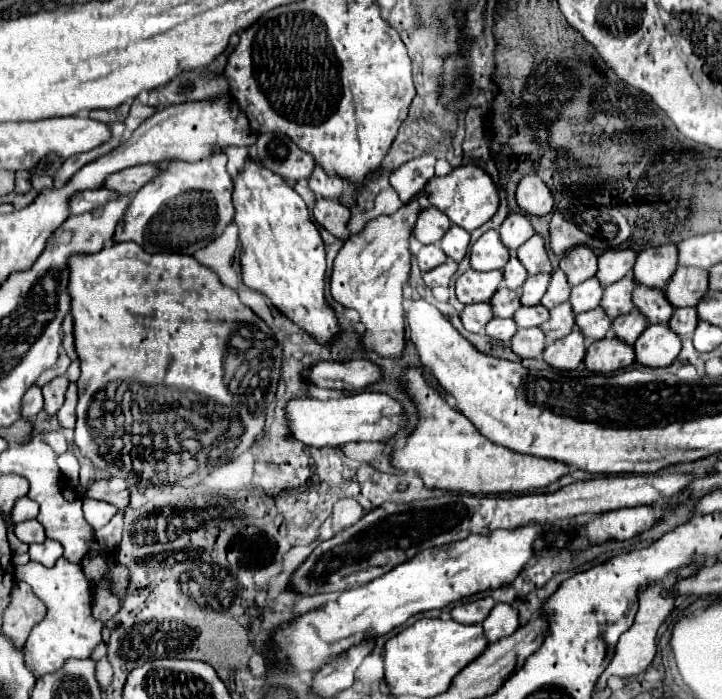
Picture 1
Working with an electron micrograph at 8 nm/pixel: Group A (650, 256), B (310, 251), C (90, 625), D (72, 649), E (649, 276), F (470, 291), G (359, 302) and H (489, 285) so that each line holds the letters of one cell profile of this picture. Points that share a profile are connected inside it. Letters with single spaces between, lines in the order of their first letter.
A E
B
C D
F H
G

